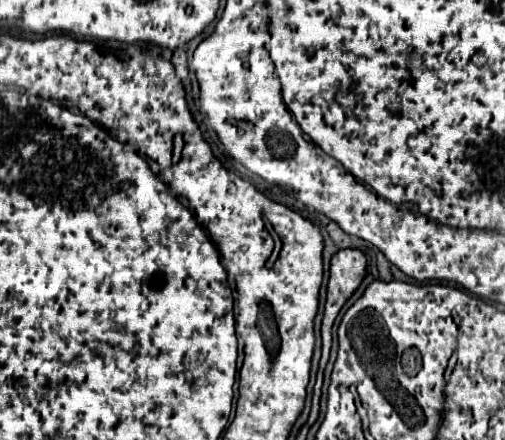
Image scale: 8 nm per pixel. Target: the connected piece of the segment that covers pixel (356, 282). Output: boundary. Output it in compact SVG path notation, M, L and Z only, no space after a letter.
M344 249L332 257L330 279L328 279L328 299L326 299L324 319L322 319L322 343L324 343L322 361L326 359L326 353L332 347L334 319L338 317L344 303L352 297L352 293L360 287L364 277L366 277L366 257L362 251Z

